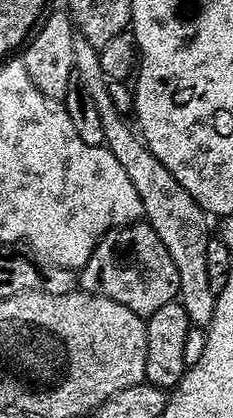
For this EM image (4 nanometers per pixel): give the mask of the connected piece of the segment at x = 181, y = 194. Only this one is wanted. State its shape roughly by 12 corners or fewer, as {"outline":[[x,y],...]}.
{"outline":[[73,37],[73,71],[104,147],[174,259],[190,323],[208,327],[207,213],[111,100],[100,51]]}

